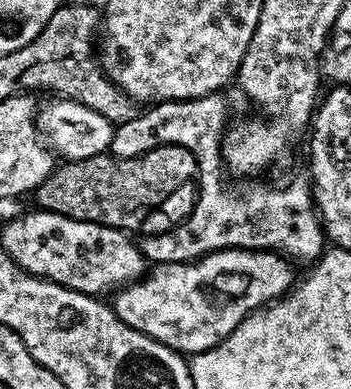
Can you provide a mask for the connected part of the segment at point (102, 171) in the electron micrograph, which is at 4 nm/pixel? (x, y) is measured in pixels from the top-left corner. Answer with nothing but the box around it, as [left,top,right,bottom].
[33,145,200,235]

